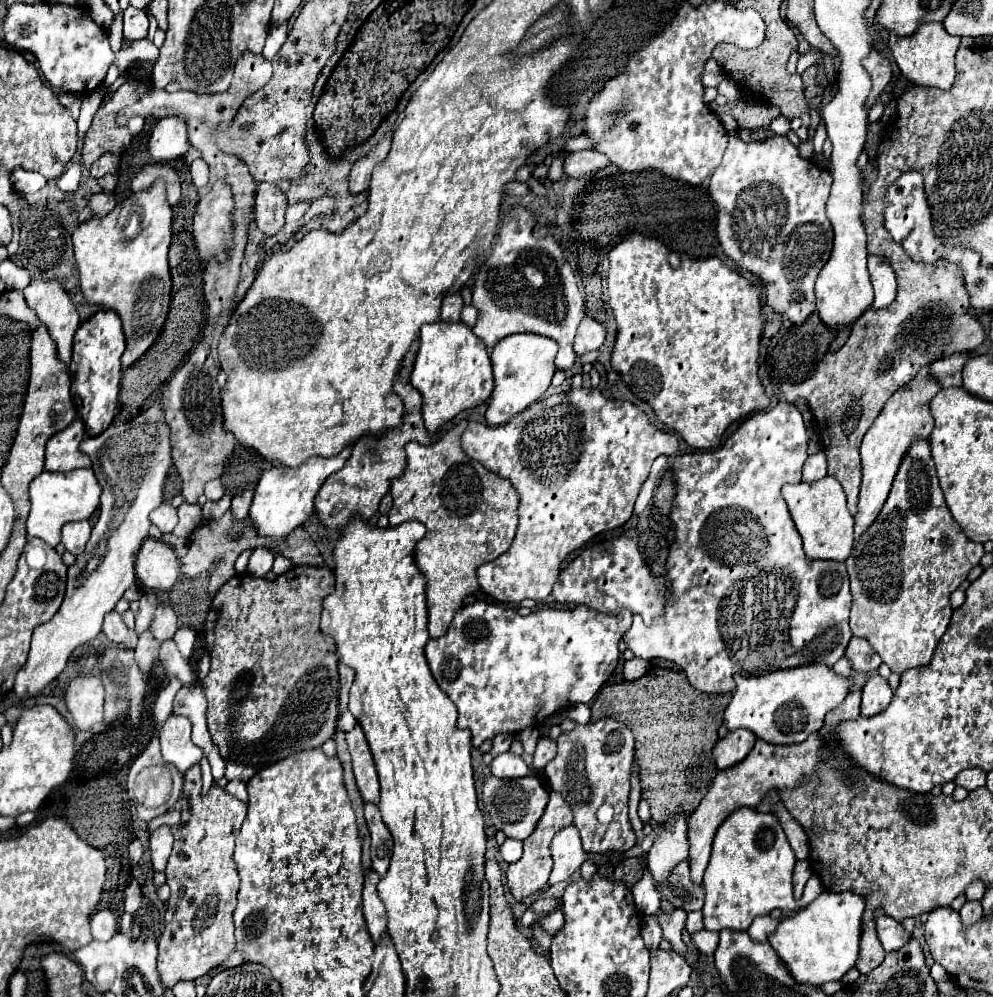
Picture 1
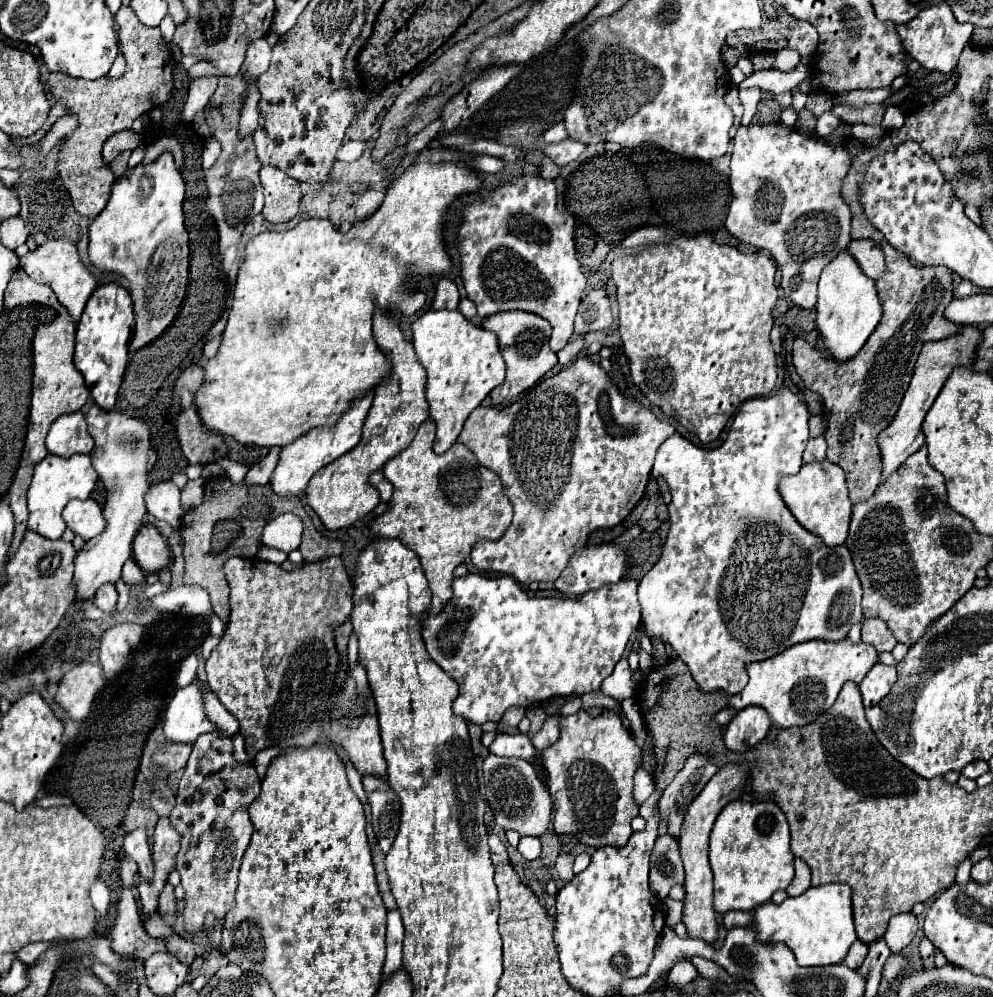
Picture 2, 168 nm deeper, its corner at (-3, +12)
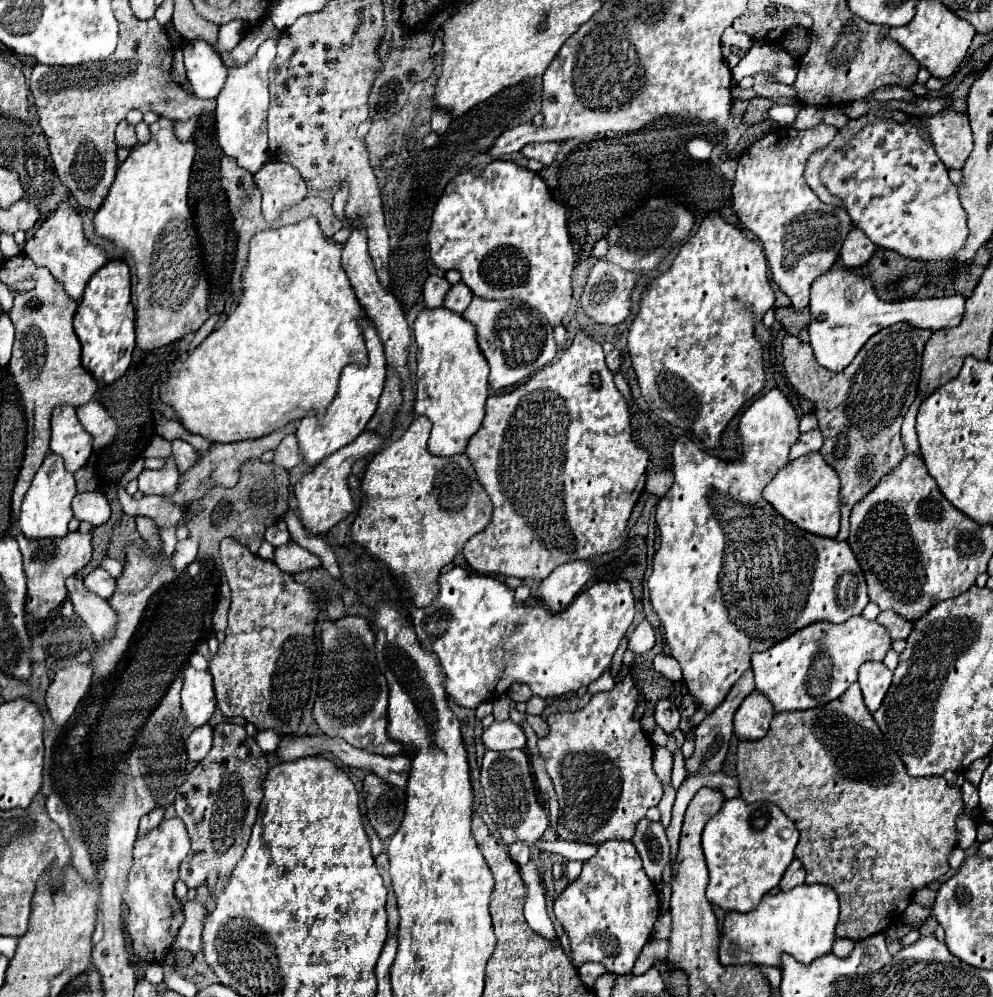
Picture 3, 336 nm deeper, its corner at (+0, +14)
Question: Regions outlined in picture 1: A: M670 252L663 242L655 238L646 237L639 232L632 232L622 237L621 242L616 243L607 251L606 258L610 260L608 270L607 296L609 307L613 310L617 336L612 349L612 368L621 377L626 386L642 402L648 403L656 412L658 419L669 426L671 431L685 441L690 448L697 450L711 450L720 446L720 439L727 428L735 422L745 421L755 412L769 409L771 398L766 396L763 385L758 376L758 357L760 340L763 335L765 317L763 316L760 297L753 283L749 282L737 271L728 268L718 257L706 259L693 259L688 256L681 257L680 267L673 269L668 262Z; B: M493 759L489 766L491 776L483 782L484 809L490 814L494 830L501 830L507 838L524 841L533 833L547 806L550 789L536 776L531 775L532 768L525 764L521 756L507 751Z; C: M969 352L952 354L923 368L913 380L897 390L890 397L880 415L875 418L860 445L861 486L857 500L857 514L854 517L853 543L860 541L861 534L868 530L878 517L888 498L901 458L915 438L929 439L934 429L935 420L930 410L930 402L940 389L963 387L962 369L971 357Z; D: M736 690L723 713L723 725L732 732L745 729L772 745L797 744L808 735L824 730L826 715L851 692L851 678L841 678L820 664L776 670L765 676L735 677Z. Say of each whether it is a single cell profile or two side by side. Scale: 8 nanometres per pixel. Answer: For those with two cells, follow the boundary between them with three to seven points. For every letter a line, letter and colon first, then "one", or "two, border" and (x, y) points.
A: one
B: two, border (491, 775), (493, 774), (500, 778), (530, 775)
C: two, border (929, 367), (927, 374), (940, 388)
D: one

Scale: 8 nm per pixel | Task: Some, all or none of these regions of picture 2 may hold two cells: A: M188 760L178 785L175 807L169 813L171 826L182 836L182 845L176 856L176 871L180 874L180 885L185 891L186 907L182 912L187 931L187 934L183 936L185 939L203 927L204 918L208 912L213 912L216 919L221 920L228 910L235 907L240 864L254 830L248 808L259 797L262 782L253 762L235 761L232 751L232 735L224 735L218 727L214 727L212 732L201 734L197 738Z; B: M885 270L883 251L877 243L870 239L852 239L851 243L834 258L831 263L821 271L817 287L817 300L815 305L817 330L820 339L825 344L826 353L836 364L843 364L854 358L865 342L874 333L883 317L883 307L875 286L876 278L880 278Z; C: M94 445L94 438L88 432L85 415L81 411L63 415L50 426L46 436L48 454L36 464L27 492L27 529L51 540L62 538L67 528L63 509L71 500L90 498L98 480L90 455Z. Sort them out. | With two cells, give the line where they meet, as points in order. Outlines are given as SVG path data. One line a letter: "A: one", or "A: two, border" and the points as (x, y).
A: one
B: two, border (846, 249), (860, 269), (873, 280)
C: two, border (48, 453), (66, 458), (75, 453), (86, 453), (89, 455)

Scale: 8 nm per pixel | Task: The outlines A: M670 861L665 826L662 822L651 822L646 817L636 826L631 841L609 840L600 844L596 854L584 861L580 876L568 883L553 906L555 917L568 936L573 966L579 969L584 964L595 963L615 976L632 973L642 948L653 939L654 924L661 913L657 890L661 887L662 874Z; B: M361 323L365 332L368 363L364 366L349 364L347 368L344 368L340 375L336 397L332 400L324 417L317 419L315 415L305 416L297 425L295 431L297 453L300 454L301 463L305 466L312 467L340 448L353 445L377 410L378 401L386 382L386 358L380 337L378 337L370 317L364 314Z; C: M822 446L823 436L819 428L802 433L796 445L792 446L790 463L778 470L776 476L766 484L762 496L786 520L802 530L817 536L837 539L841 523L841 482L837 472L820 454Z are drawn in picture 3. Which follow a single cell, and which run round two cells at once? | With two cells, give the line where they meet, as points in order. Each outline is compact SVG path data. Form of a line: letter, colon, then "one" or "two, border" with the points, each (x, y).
A: two, border (631, 840), (640, 856), (644, 872), (657, 888)
B: one
C: two, border (819, 451), (810, 451), (791, 460)

